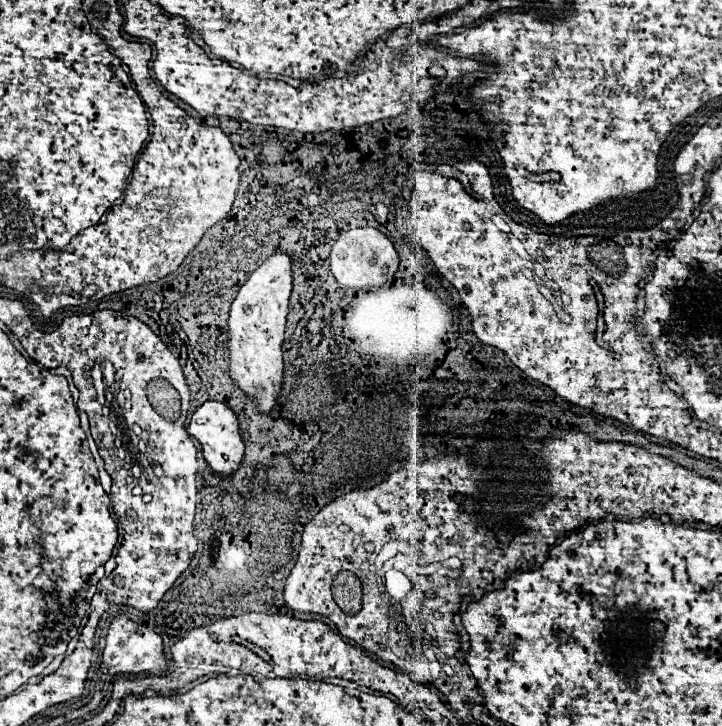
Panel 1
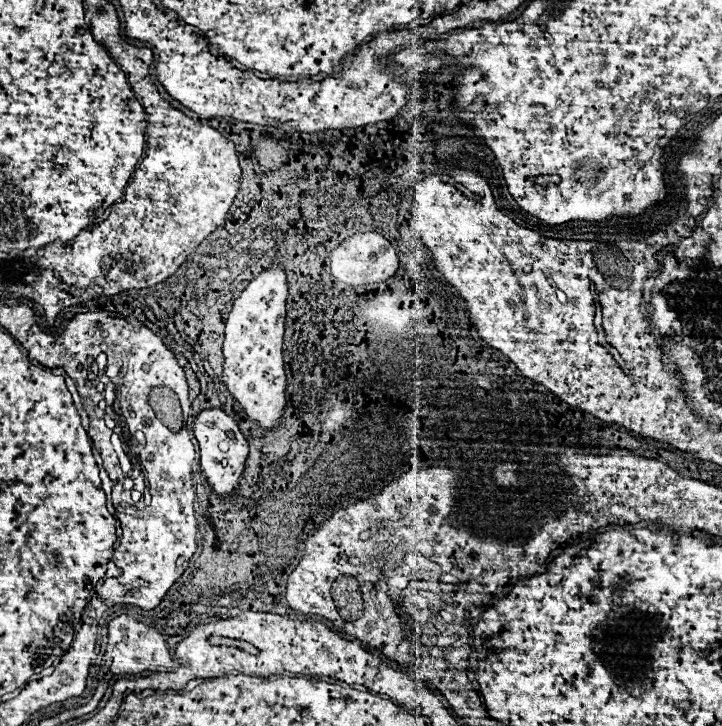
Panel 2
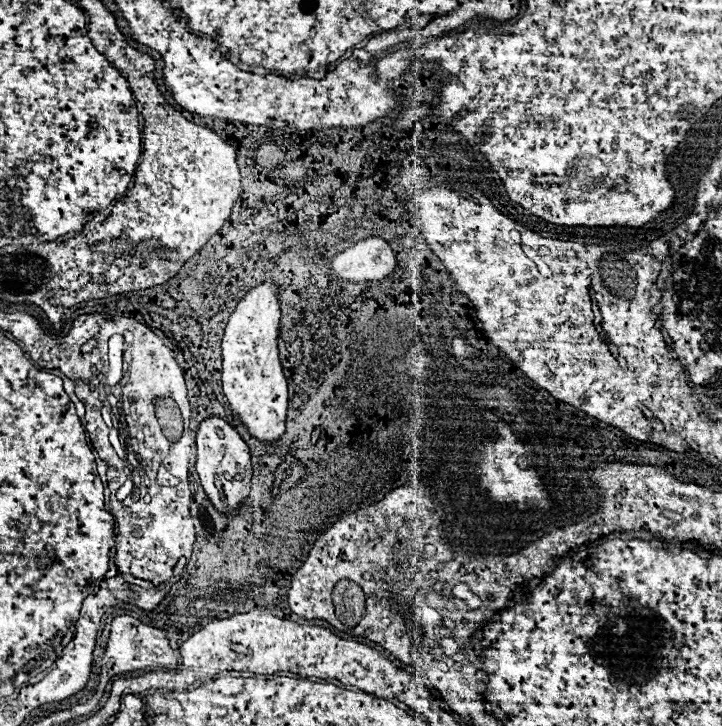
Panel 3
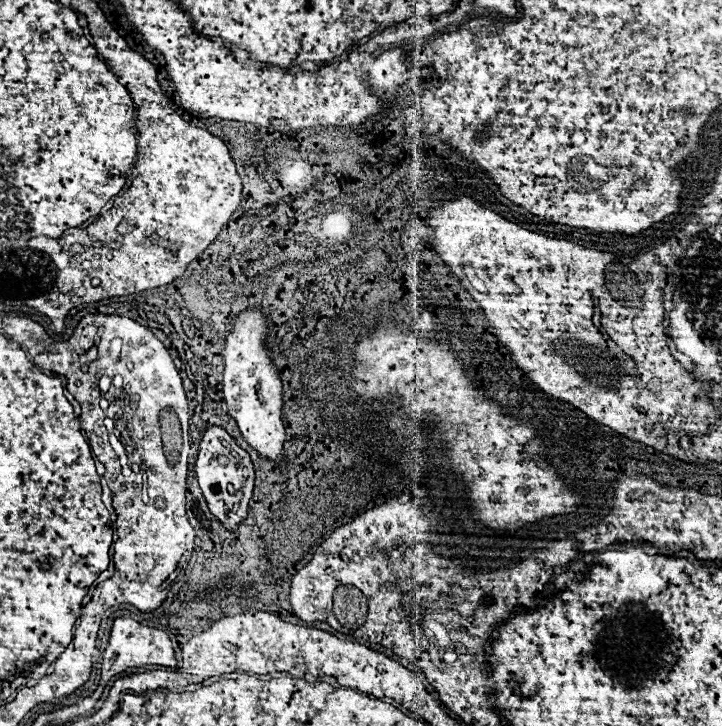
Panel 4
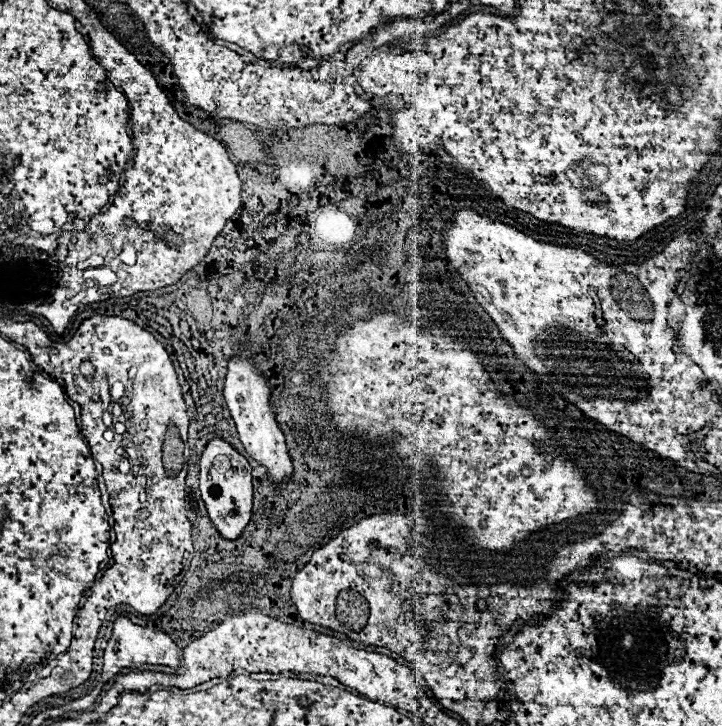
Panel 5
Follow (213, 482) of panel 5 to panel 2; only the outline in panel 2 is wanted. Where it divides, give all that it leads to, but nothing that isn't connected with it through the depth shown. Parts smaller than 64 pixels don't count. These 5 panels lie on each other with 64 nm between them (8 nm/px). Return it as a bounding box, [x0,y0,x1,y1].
[192,408,248,496]

